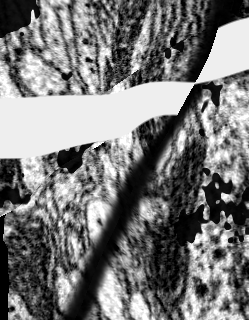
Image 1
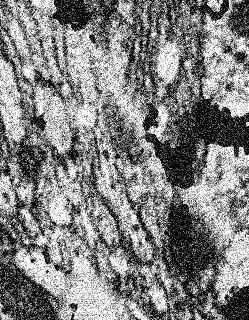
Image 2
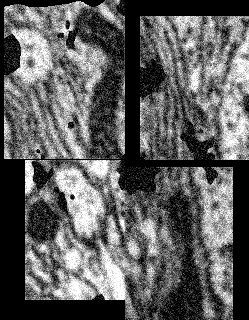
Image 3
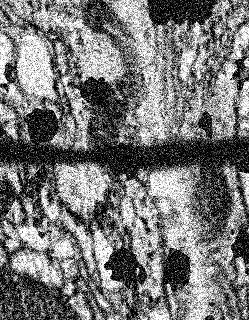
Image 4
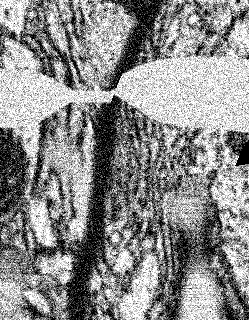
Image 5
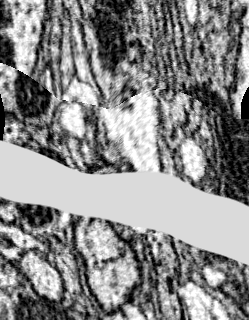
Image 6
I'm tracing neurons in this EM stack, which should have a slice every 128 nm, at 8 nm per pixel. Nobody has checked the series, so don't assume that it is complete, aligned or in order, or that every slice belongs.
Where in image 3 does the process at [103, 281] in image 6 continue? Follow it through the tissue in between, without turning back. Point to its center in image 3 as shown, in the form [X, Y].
[88, 209]

